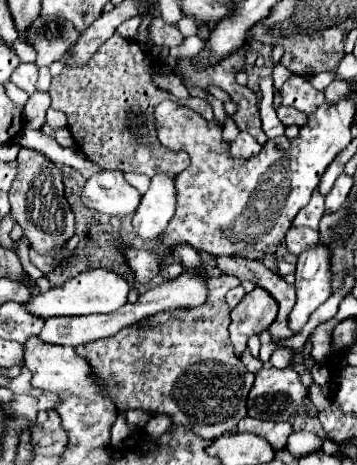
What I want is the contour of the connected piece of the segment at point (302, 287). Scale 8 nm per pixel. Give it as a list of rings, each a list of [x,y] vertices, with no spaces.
[[[321,242],[299,256],[295,272],[297,302],[287,318],[291,334],[299,334],[313,310],[331,296],[331,250]]]

